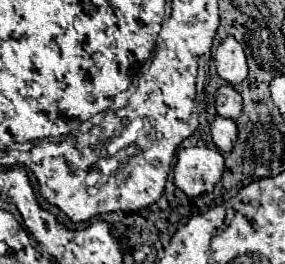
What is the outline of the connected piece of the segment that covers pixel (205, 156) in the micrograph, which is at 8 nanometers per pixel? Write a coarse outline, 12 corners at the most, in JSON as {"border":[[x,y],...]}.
{"border":[[183,148],[175,184],[189,196],[211,192],[225,160],[213,148]]}

